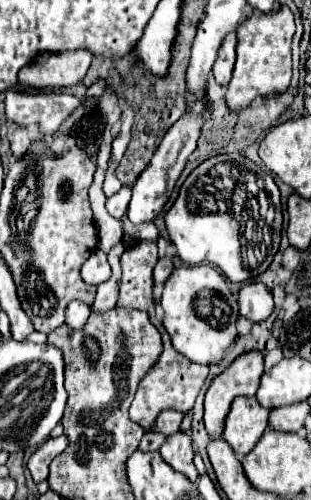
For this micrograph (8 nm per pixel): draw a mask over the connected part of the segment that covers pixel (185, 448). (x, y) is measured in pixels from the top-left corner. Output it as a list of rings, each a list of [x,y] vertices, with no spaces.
[[[188,433],[170,435],[168,441],[160,447],[160,455],[174,471],[184,473],[192,483],[198,479],[198,471],[192,463],[194,447],[192,447],[192,439]]]

